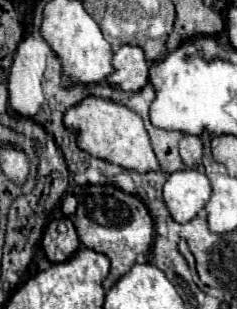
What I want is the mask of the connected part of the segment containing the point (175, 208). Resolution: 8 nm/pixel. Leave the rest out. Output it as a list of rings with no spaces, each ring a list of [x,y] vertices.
[[[199,170],[173,172],[163,186],[163,198],[167,210],[175,222],[193,220],[211,198],[211,184]]]

